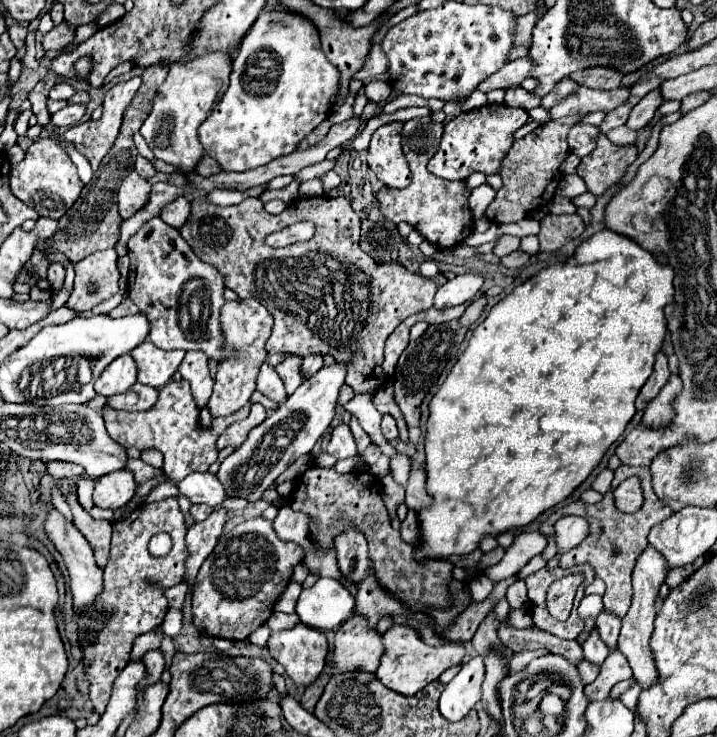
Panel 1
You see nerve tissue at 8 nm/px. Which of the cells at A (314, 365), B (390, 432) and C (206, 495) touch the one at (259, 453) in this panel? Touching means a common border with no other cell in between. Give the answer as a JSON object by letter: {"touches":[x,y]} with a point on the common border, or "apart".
{"A":{"touches":[315,373]},"B":"apart","C":{"touches":[222,485]}}

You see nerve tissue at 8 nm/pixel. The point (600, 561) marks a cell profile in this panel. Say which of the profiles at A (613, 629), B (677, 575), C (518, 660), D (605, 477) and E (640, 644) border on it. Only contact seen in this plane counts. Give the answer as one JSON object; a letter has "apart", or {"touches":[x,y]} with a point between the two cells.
{"A":{"touches":[612,612]},"B":"apart","C":"apart","D":{"touches":[610,484]},"E":{"touches":[631,582]}}

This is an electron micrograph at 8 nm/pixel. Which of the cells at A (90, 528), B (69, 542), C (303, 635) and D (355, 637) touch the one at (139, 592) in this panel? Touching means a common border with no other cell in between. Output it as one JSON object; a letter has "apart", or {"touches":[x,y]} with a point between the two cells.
{"A":{"touches":[109,544]},"B":{"touches":[97,595]},"C":"apart","D":"apart"}

